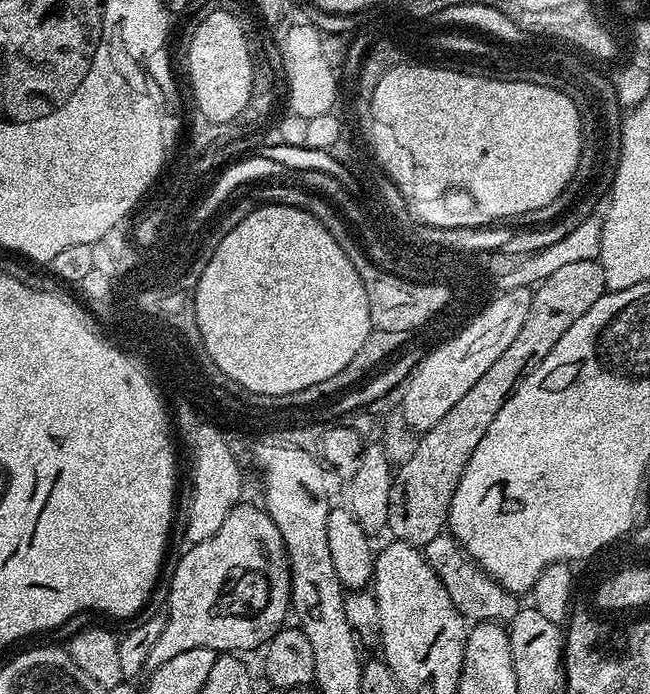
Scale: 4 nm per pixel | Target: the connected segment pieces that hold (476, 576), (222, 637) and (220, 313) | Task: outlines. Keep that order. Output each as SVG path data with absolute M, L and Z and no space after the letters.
M451 533L435 536L422 548L428 565L439 576L439 580L450 594L450 600L467 621L475 623L510 622L522 606L521 599L512 592L504 591L495 579L476 563L457 543Z
M247 502L235 504L230 514L226 514L226 522L218 526L218 534L187 550L168 580L165 629L150 651L149 669L198 646L213 648L218 654L248 654L244 652L251 648L263 649L290 616L292 571L288 569L288 552L284 549L282 534L278 534L278 526L274 526L263 507L255 508Z
M261 203L252 214L247 214L246 218L226 235L226 238L222 238L216 247L213 247L213 257L199 269L198 277L194 299L197 328L201 331L202 342L205 343L214 364L226 377L232 379L240 390L244 389L258 395L276 396L306 390L308 386L326 382L326 378L334 378L334 374L338 374L338 370L342 370L342 366L346 366L346 362L350 362L350 358L354 358L354 354L362 350L362 342L366 342L366 338L374 330L370 322L366 286L355 270L354 264L346 256L346 250L342 250L342 246L334 242L334 234L330 234L330 230L326 230L326 226L322 226L318 218L298 207Z

